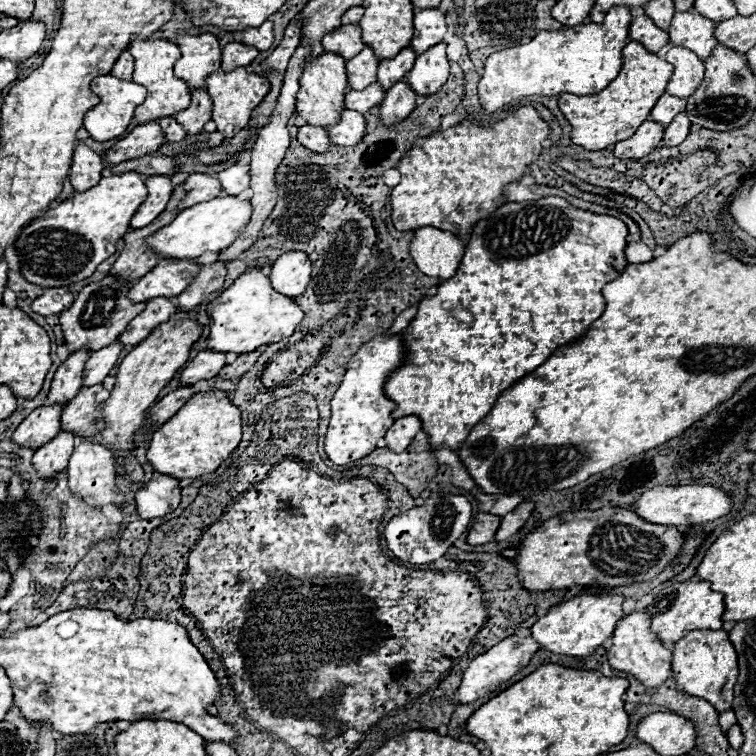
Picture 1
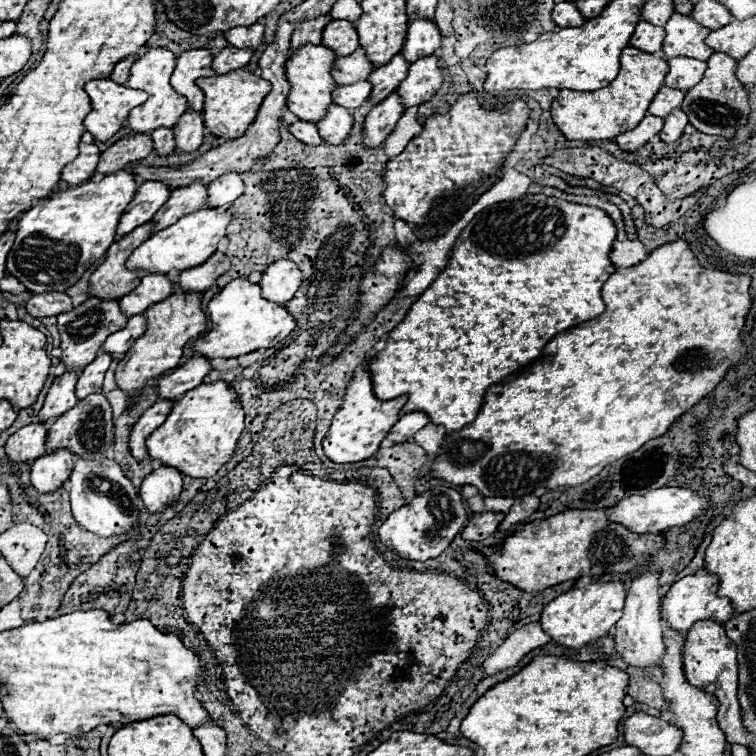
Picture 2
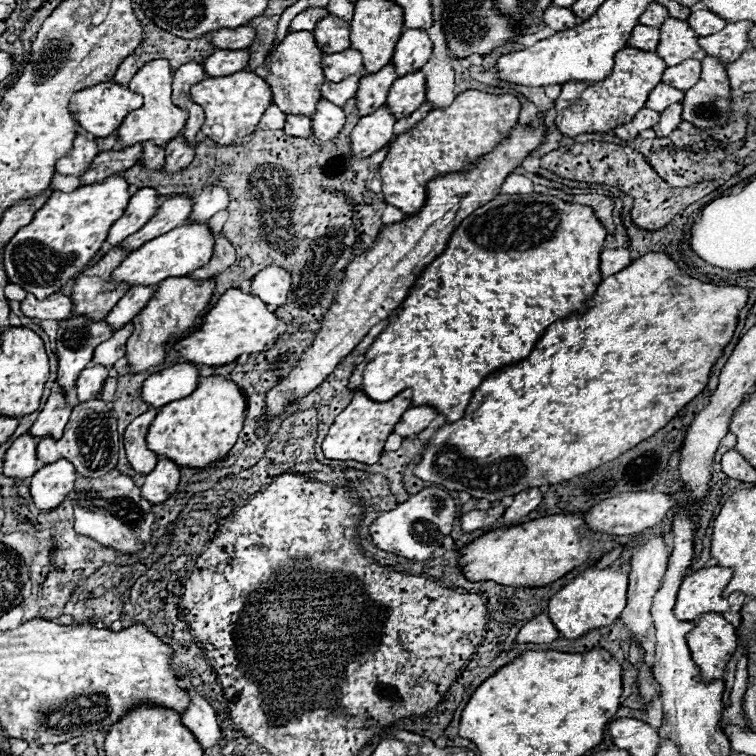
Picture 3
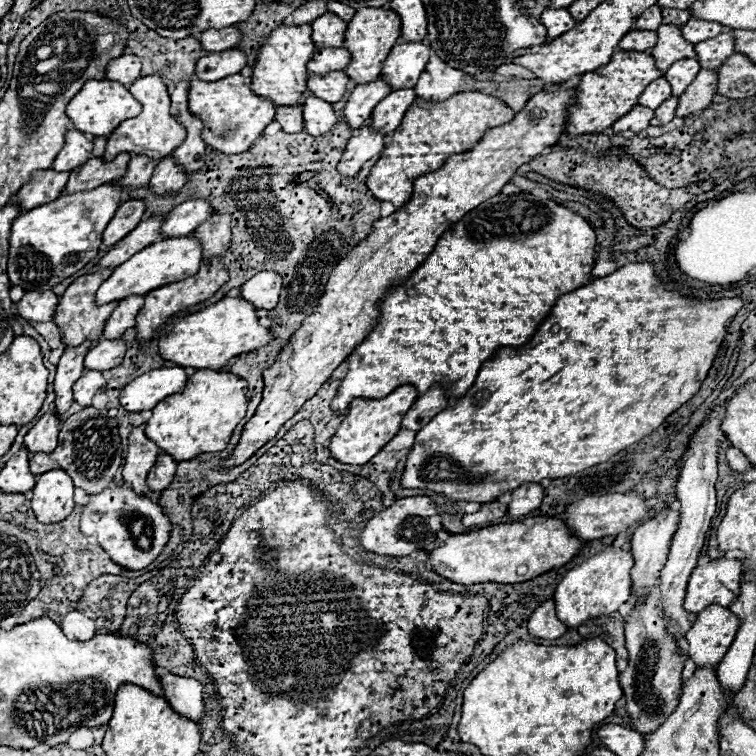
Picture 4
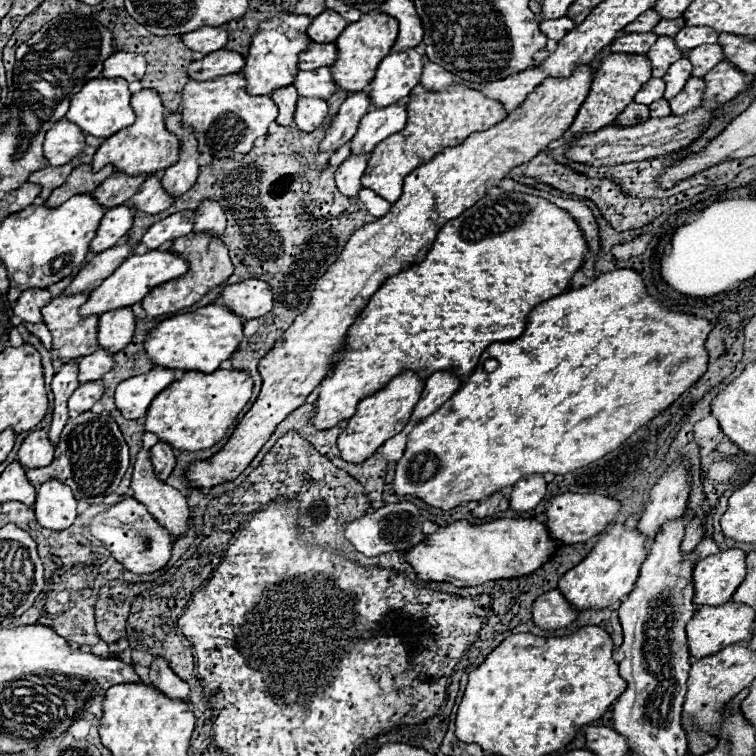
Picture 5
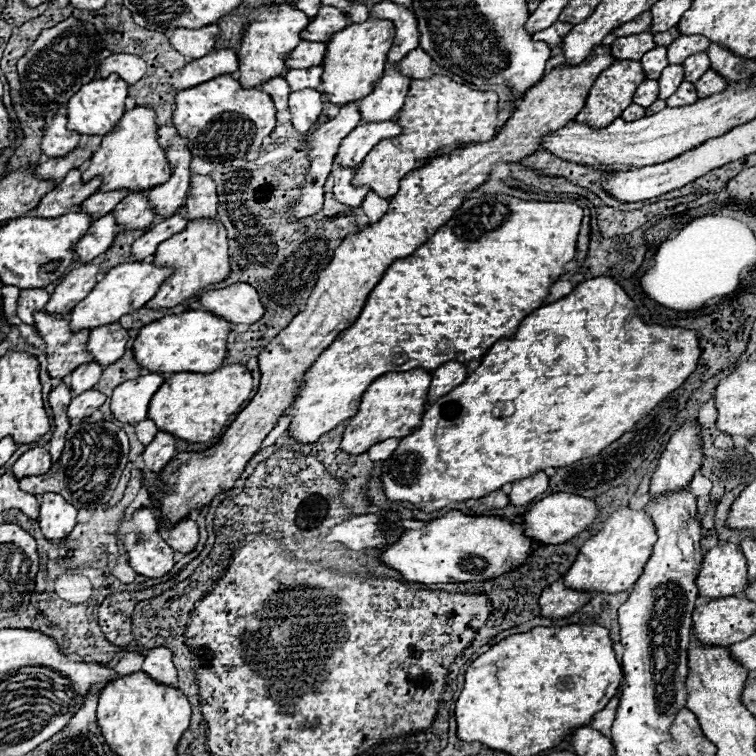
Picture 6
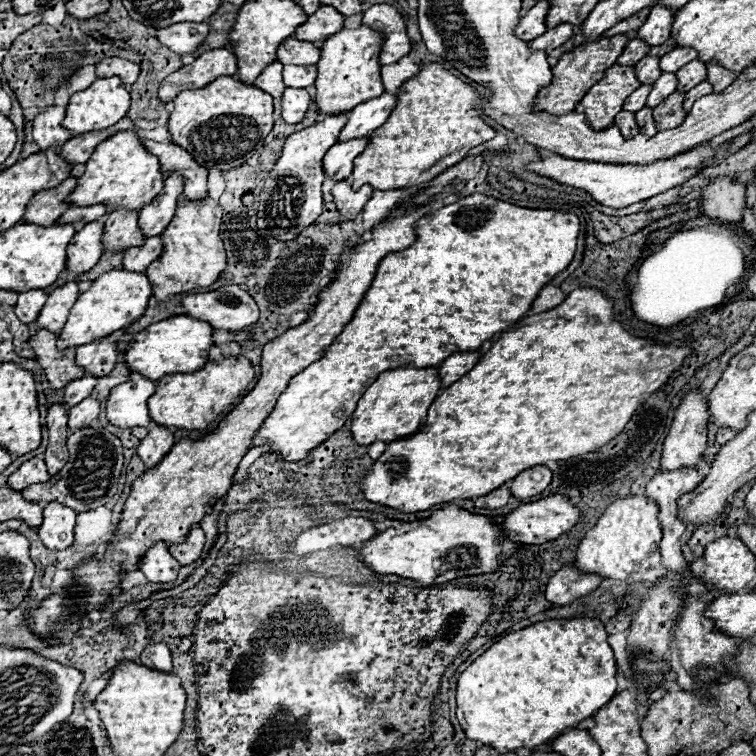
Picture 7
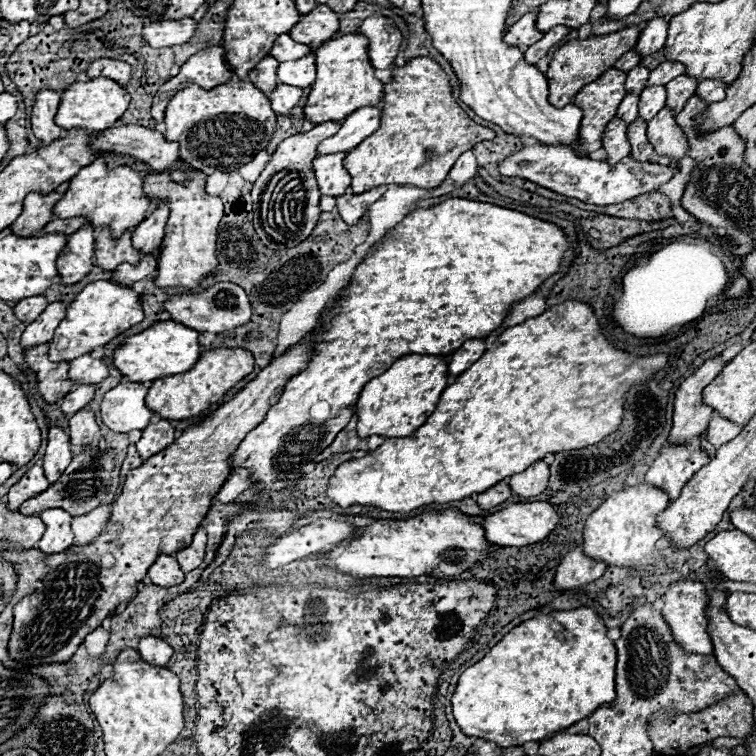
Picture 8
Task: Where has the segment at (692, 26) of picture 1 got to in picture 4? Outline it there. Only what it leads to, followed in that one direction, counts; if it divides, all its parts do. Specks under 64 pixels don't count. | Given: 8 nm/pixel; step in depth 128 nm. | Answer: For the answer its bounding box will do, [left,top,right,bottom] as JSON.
[652,24,694,72]

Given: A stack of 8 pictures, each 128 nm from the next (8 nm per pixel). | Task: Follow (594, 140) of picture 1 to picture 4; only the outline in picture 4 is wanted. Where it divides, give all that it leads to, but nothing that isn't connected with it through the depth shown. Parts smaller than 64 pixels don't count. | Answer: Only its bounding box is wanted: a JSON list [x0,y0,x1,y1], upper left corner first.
[566,30,662,136]

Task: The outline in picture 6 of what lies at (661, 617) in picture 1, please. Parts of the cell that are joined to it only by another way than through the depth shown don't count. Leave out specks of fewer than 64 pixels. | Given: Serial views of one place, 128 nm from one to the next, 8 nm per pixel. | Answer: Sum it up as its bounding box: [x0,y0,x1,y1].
[696,544,748,598]

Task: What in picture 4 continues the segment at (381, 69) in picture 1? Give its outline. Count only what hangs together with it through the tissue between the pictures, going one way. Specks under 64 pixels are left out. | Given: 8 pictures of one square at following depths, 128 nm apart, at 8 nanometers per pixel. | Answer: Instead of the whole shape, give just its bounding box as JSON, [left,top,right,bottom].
[344,80,390,128]

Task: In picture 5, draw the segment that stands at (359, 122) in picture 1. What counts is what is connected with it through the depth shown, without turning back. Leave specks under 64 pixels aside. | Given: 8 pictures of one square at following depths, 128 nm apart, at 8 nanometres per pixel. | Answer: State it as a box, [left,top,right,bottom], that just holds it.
[294,96,328,132]

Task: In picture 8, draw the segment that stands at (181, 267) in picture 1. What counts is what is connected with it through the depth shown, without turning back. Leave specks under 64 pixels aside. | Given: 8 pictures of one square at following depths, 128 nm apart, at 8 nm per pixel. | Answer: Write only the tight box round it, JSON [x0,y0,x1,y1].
[68,354,108,384]

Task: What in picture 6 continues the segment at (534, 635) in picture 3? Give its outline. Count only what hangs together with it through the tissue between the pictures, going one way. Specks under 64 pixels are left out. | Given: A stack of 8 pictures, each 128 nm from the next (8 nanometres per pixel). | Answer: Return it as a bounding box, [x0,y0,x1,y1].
[540,578,592,618]

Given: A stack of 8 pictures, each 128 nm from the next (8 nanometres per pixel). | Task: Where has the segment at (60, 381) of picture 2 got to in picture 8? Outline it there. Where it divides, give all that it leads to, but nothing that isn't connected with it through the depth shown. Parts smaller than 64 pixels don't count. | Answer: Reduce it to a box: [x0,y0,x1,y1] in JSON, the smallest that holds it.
[8,464,50,512]

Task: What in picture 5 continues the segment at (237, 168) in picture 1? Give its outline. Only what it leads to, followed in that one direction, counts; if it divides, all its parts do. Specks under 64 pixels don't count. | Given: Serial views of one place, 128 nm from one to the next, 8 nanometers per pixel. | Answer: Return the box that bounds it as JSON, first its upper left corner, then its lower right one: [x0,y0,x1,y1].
[142,210,194,250]

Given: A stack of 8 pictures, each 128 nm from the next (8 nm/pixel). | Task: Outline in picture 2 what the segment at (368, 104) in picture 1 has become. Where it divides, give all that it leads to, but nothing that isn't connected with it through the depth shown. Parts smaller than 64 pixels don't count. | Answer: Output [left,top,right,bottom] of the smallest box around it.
[332,80,370,110]

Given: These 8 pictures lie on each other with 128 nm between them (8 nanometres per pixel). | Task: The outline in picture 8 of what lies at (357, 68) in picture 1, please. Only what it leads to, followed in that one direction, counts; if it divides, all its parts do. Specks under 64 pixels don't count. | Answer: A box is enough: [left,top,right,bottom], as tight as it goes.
[270,34,310,62]

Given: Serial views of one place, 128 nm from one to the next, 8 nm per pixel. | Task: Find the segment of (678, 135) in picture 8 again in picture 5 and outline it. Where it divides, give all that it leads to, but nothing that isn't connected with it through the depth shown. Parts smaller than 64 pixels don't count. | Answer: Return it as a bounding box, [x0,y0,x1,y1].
[670,78,704,114]

